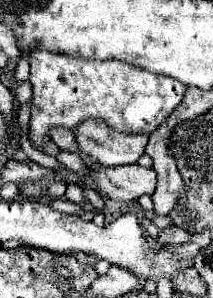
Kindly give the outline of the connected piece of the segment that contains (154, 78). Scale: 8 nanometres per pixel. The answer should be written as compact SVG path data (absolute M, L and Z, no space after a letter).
M39 48L31 52L29 64L33 84L29 138L37 148L49 140L51 126L65 126L73 130L81 120L91 116L101 118L119 132L151 134L175 110L187 88L175 78L133 68L125 62L71 58Z

